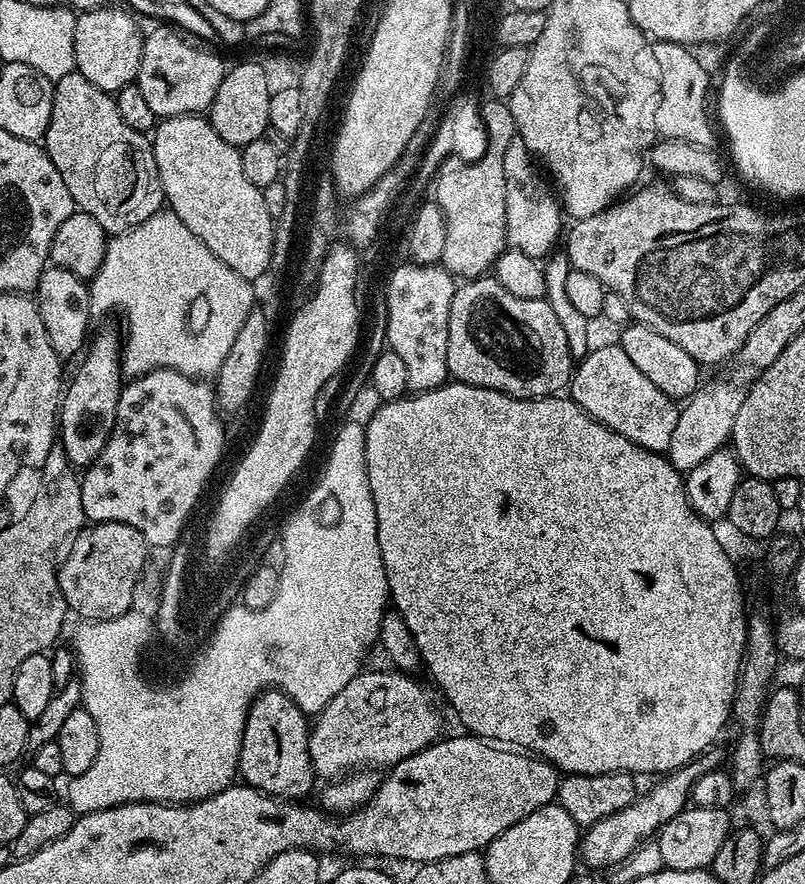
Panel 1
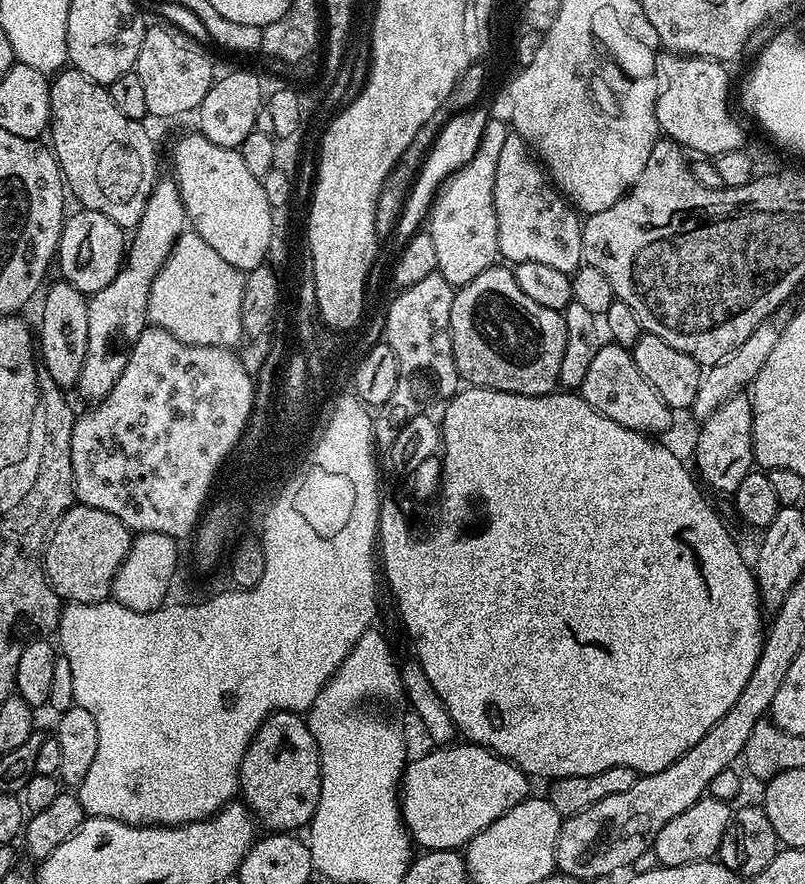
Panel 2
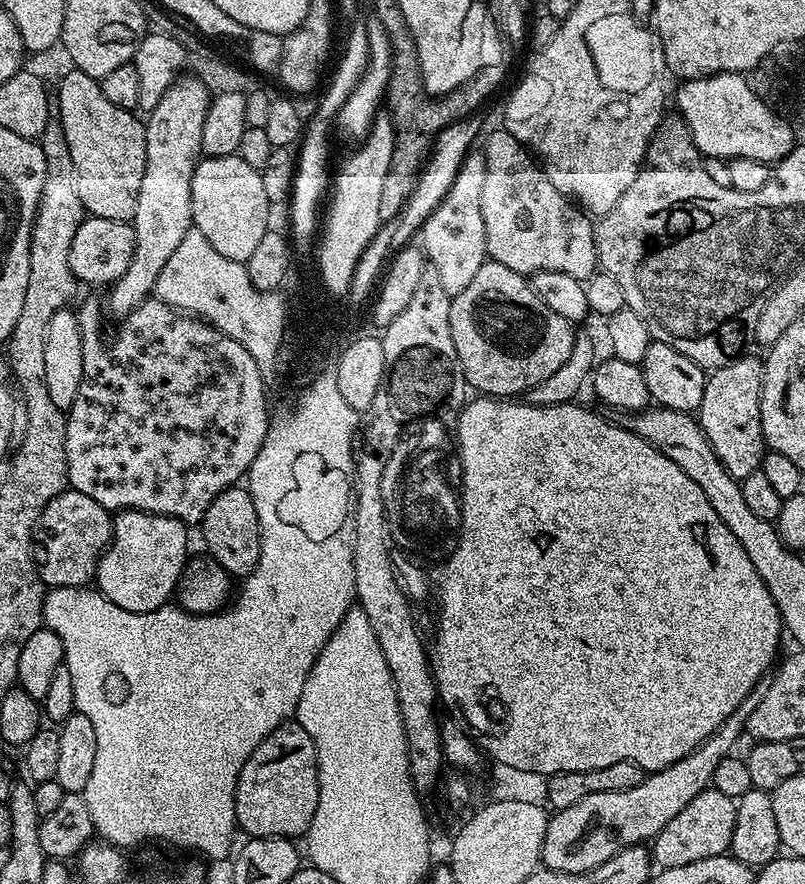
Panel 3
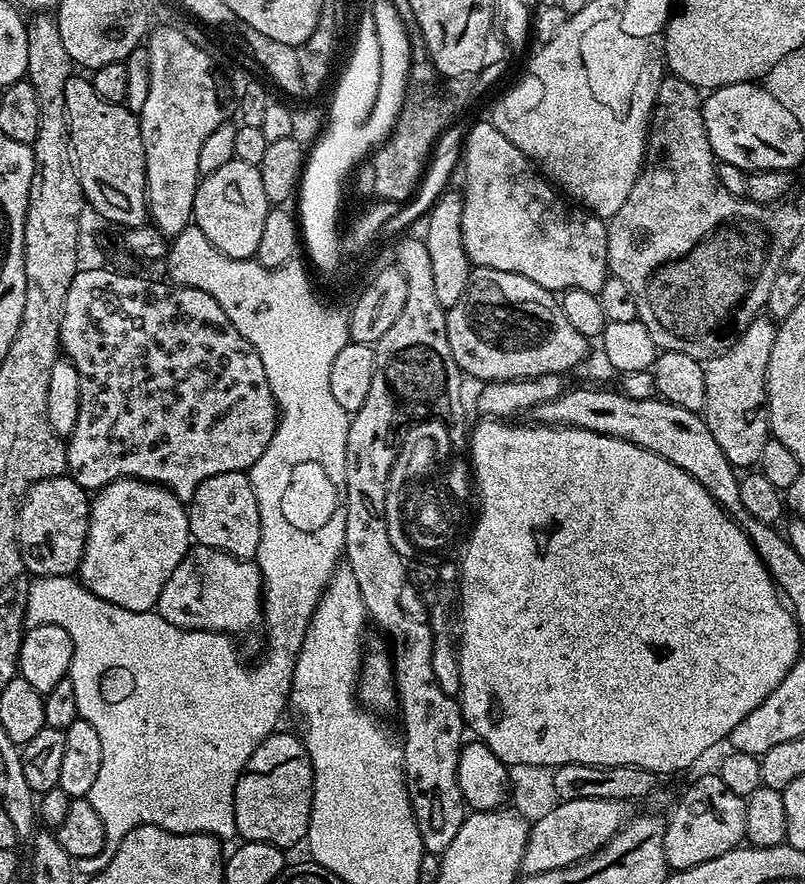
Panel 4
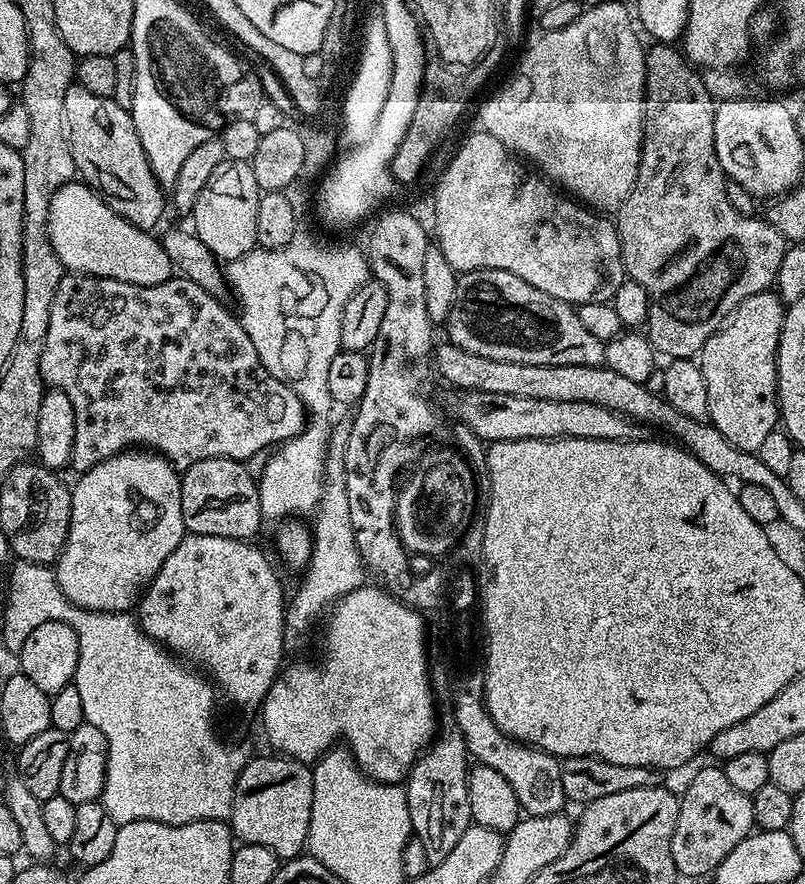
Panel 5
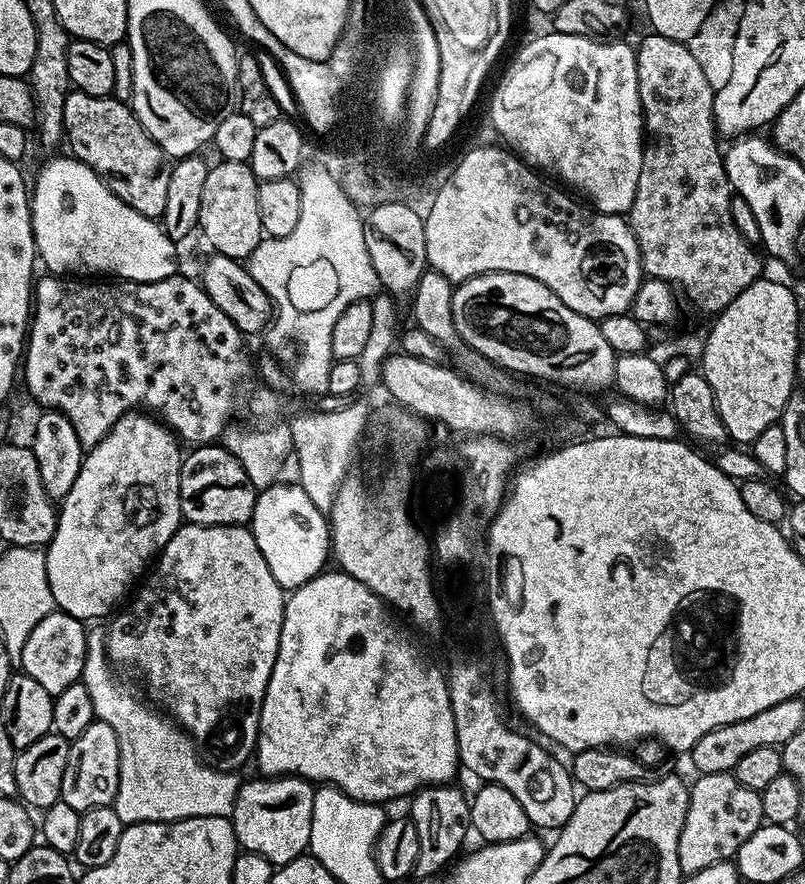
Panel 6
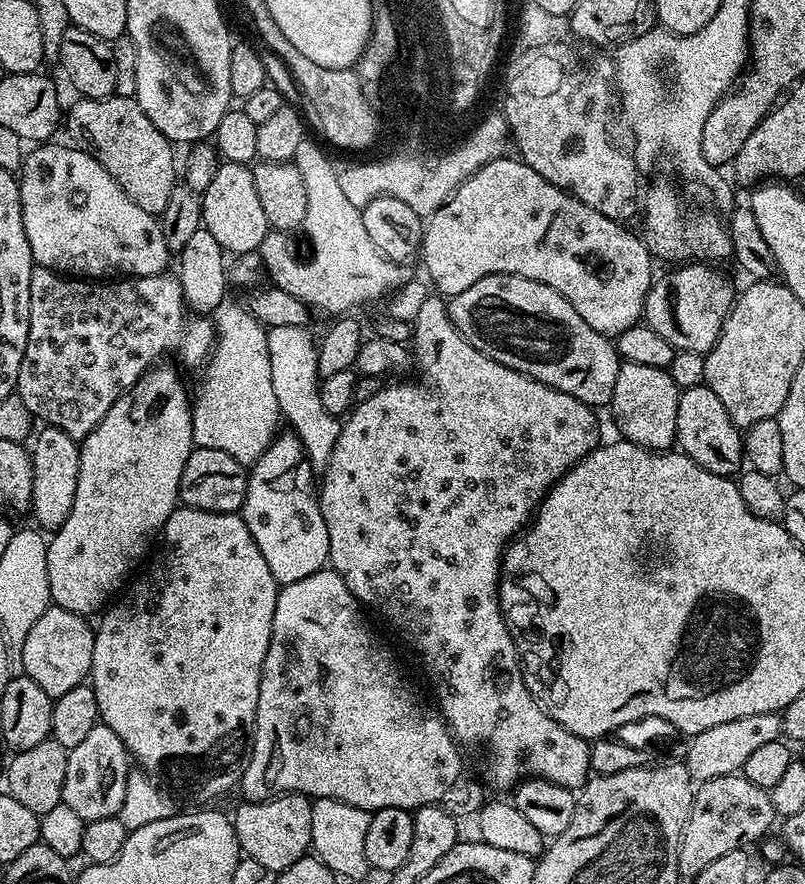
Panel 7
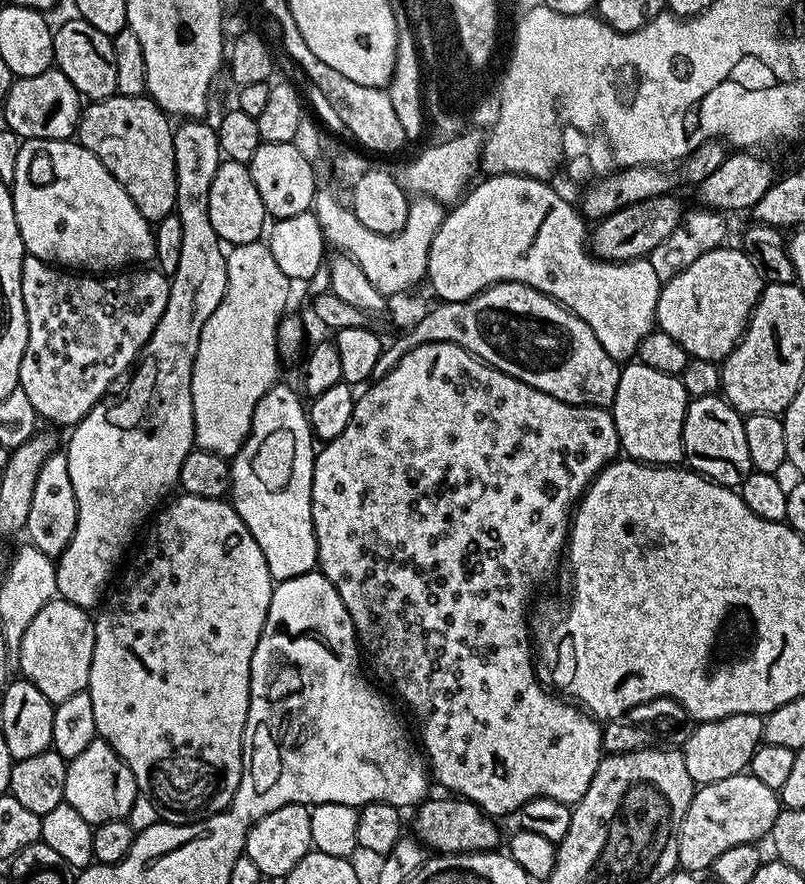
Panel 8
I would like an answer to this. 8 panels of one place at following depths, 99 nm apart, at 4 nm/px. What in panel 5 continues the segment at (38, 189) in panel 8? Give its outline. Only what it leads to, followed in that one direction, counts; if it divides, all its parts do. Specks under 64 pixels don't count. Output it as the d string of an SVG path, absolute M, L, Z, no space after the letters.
M83 182L64 184L50 202L48 219L54 252L72 274L101 276L138 286L158 286L173 279L174 265L161 241L151 231L130 223Z

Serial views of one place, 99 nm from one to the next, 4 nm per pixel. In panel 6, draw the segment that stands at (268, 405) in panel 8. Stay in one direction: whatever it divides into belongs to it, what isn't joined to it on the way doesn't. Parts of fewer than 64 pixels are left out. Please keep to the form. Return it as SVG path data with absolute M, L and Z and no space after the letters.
M277 482L261 491L256 497L250 527L254 542L258 542L258 550L262 550L262 558L266 558L266 566L270 566L270 574L274 574L274 582L280 588L301 588L325 571L324 563L330 560L330 520L310 502L299 482Z

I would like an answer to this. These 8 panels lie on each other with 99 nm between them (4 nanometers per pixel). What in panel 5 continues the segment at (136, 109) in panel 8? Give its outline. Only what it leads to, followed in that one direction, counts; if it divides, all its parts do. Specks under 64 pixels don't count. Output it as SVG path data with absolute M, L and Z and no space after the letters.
M72 83L66 90L66 130L70 138L70 150L74 154L74 162L79 179L89 188L100 193L105 200L122 218L126 218L134 226L145 230L155 229L155 224L164 216L166 208L165 189L158 182L150 162L146 158L146 150L142 150L142 138L138 138L138 130L134 126L131 111L107 96L90 94L90 90Z

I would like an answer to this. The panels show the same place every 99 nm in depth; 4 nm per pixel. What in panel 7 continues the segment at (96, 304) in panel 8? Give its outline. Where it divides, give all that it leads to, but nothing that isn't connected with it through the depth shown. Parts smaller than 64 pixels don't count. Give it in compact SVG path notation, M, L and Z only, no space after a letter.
M33 267L28 341L22 354L22 370L18 370L15 395L37 421L44 420L40 422L60 428L70 434L72 440L82 442L90 430L106 418L106 410L110 410L116 399L163 357L160 356L163 352L177 352L188 368L204 368L216 342L213 321L186 311L180 281L175 275L168 275L130 276L97 282L92 278L69 278L51 268Z

